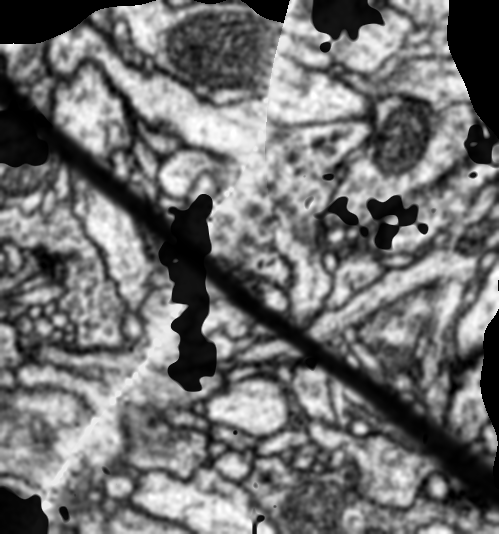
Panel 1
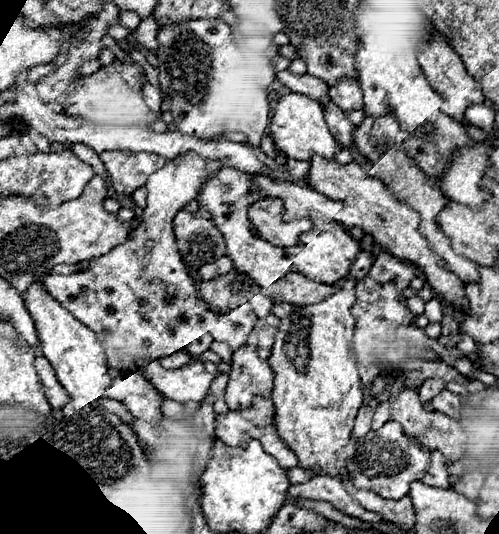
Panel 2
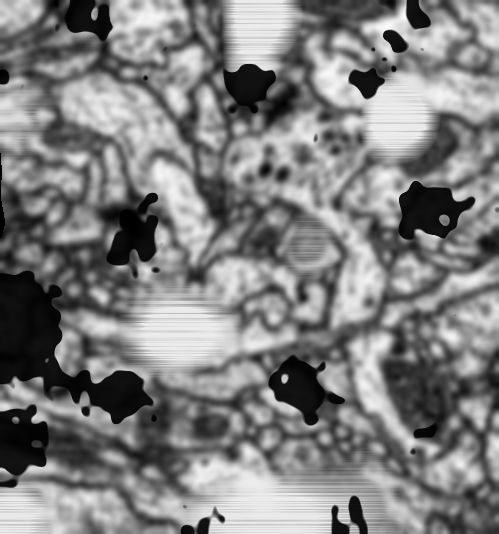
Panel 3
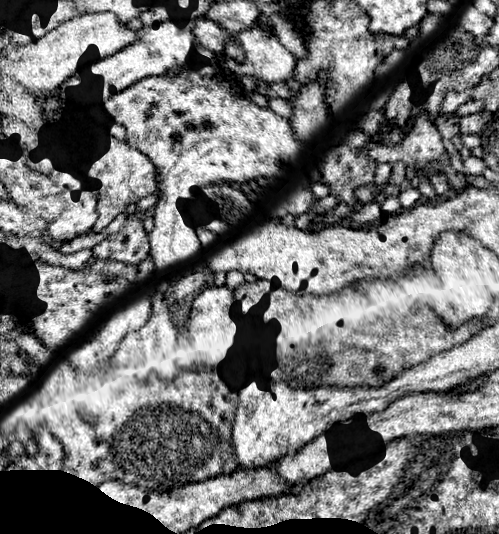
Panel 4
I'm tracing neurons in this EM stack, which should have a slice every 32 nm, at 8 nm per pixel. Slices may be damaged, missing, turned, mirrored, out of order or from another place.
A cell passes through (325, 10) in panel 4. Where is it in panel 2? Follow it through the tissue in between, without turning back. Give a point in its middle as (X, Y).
(235, 427)

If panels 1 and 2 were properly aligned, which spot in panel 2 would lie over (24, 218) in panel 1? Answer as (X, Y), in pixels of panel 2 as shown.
(402, 423)

